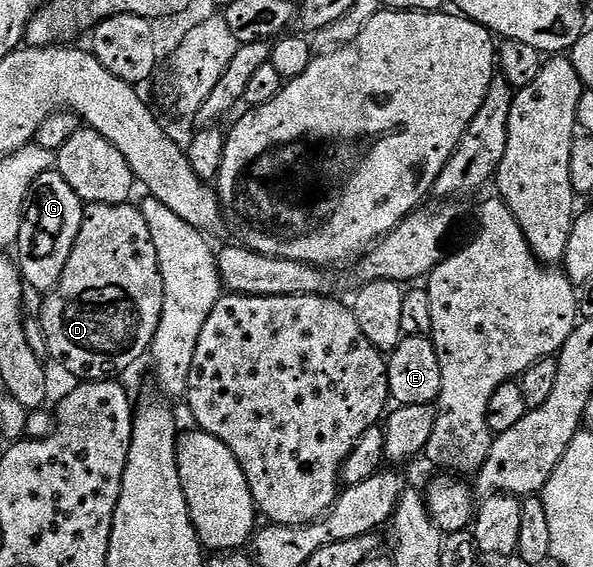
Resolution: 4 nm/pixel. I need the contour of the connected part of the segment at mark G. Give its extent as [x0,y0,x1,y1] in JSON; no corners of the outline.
[17,171,85,295]

